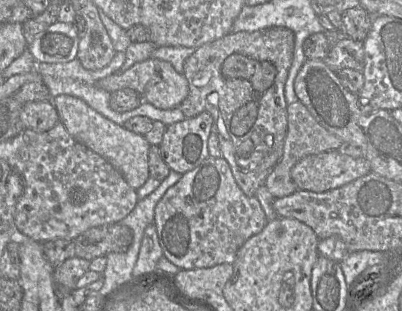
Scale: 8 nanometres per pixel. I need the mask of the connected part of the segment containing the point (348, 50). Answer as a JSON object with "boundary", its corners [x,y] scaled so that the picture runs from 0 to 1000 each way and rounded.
{"boundary":[[[858,116],[826,145],[806,196],[836,235],[851,222],[881,222],[900,232],[905,219],[903,135]]]}

